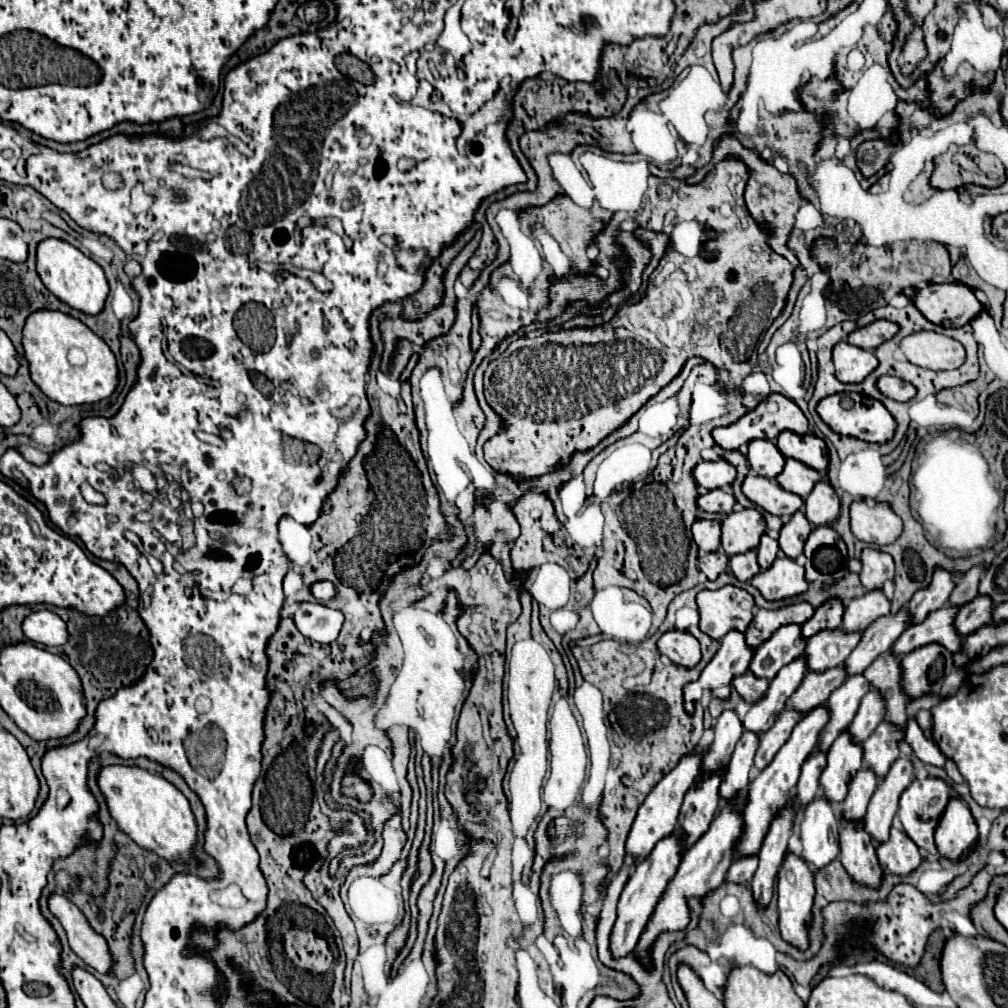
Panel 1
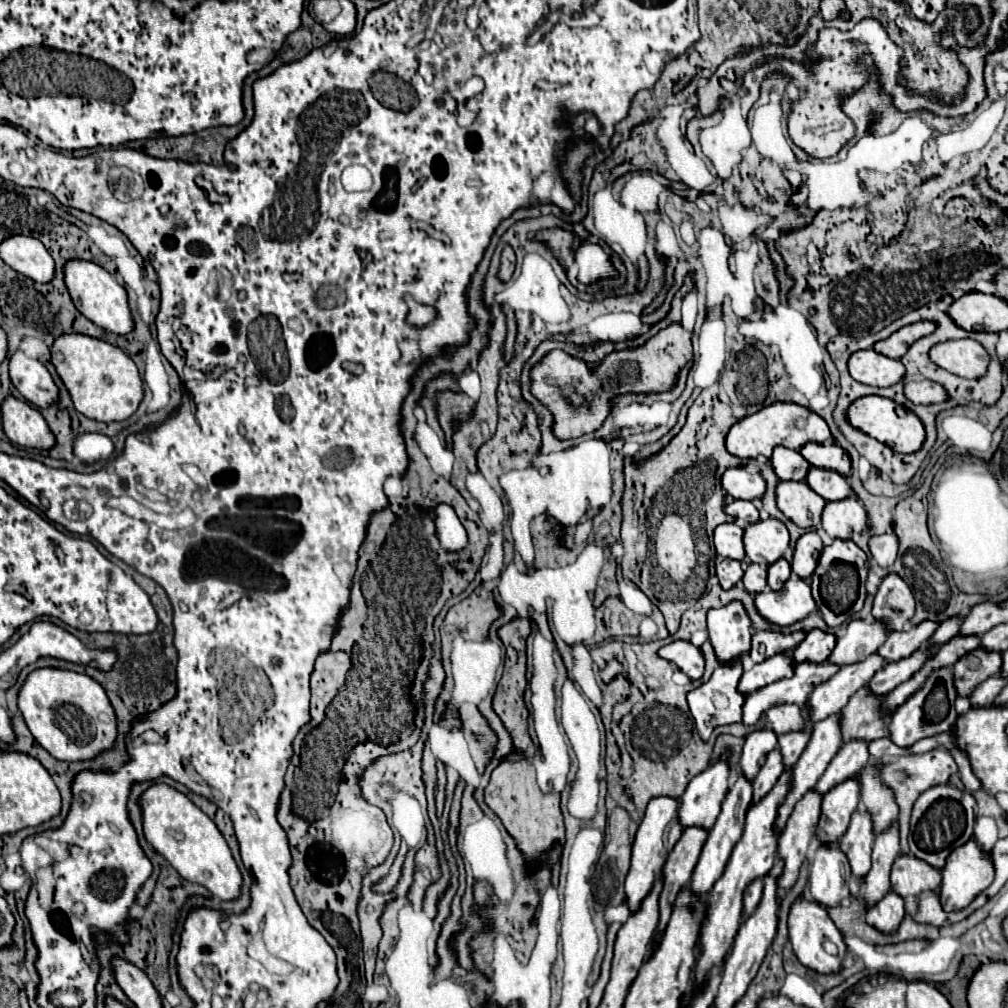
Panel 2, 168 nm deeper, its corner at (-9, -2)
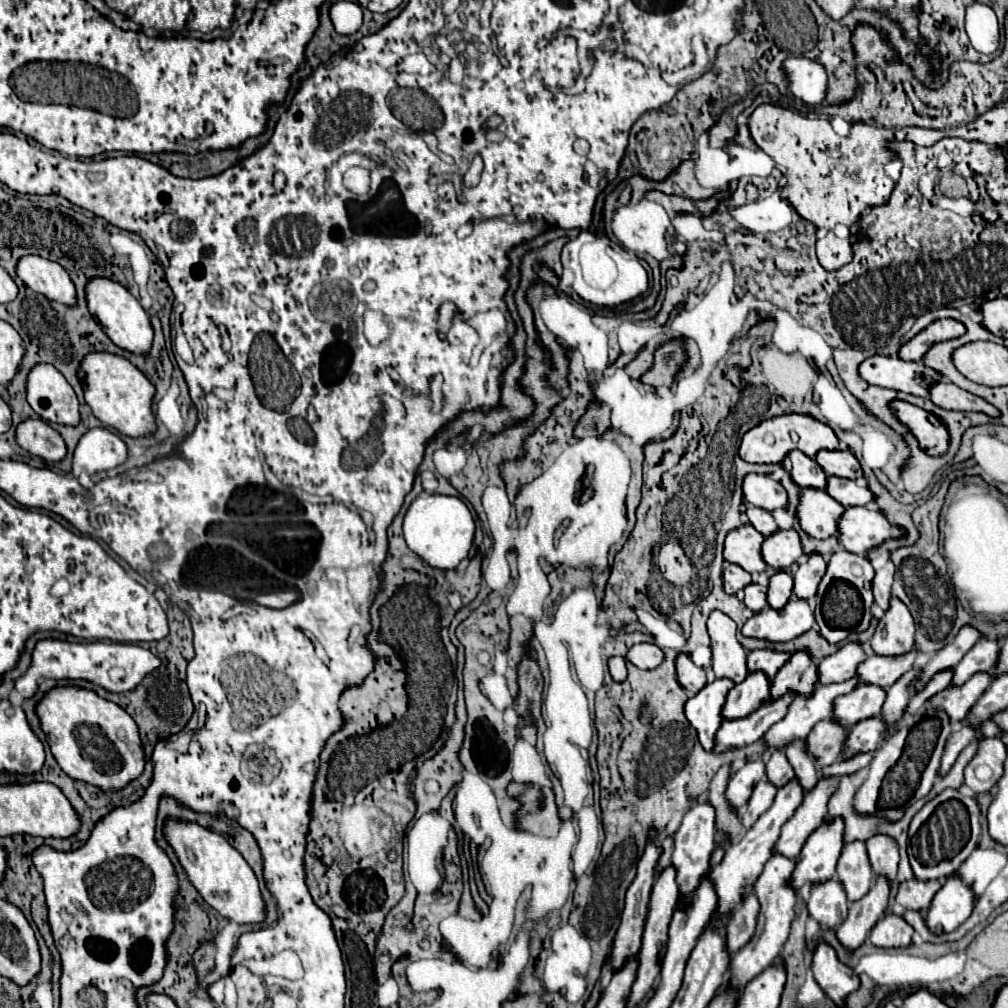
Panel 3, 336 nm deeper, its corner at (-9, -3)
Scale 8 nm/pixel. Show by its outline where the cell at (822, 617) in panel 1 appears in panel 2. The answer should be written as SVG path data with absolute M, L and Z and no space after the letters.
M811 630L807 632L805 640L793 650L793 662L825 662L829 654L833 652L835 646L835 636L821 632L821 630Z

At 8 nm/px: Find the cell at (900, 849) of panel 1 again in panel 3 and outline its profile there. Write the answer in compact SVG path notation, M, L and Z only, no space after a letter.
M911 879L911 881L903 881L899 883L897 889L897 897L895 901L903 907L903 909L917 909L917 911L927 911L935 893L941 889L941 883L931 879L931 881L919 881L919 879Z

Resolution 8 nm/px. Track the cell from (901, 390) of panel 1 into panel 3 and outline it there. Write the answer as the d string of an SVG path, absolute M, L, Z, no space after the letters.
M933 383L929 387L929 399L939 405L941 409L957 409L957 411L983 411L991 417L997 417L999 411L991 407L987 401L983 401L977 395L971 395L969 391L959 389L953 383Z

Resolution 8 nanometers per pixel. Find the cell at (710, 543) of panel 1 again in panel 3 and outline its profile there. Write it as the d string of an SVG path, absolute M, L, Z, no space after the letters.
M741 525L727 533L723 555L729 563L735 563L749 573L759 573L765 569L765 561L761 559L761 539L763 535L753 525Z

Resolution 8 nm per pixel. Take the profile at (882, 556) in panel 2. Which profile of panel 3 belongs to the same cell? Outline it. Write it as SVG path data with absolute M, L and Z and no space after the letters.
M887 561L887 567L879 569L879 571L875 573L875 579L873 579L873 595L875 595L875 601L881 605L883 611L889 607L893 573L895 573L895 565L893 565L891 561Z

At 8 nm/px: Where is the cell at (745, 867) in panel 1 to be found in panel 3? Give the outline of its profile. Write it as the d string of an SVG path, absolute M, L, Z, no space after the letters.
M751 891L745 901L731 913L729 923L725 925L727 931L727 949L729 953L739 951L755 933L755 925L757 925L757 915L761 911L759 899L755 895L755 891Z

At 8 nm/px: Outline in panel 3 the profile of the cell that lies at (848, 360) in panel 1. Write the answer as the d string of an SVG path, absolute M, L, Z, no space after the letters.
M873 355L859 365L859 375L871 385L895 389L925 397L929 387L939 381L939 375L919 361L903 361L897 357Z

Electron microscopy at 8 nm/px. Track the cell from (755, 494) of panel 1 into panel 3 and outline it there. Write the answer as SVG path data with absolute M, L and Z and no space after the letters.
M799 489L795 517L807 535L815 539L837 537L837 515L841 515L841 511L845 511L845 507L823 489Z

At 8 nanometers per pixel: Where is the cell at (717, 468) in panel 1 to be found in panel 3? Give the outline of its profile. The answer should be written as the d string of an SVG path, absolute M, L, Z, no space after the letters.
M749 473L743 479L743 499L761 509L785 509L787 493L781 483L773 481L769 475Z

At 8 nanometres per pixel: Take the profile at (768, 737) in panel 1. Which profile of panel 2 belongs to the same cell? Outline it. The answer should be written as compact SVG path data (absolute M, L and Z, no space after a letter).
M773 750L765 764L761 766L757 778L753 780L753 804L757 804L763 796L767 796L771 792L771 788L775 786L777 778L783 774L783 762L781 762L781 754L779 750Z

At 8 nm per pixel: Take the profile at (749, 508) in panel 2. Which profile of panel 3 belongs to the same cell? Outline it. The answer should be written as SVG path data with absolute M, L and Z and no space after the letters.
M749 507L747 511L747 517L749 517L749 523L761 533L761 535L771 535L773 531L777 531L777 525L771 517L769 511L765 509L759 509L759 507Z

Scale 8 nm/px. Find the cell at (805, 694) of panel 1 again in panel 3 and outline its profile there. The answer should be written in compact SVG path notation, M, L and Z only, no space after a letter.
M775 749L775 751L769 755L769 759L767 759L767 779L769 779L773 785L781 787L781 785L785 785L793 775L795 775L795 771L793 771L791 763L787 761L787 757L783 755L783 751L781 751L781 749Z

